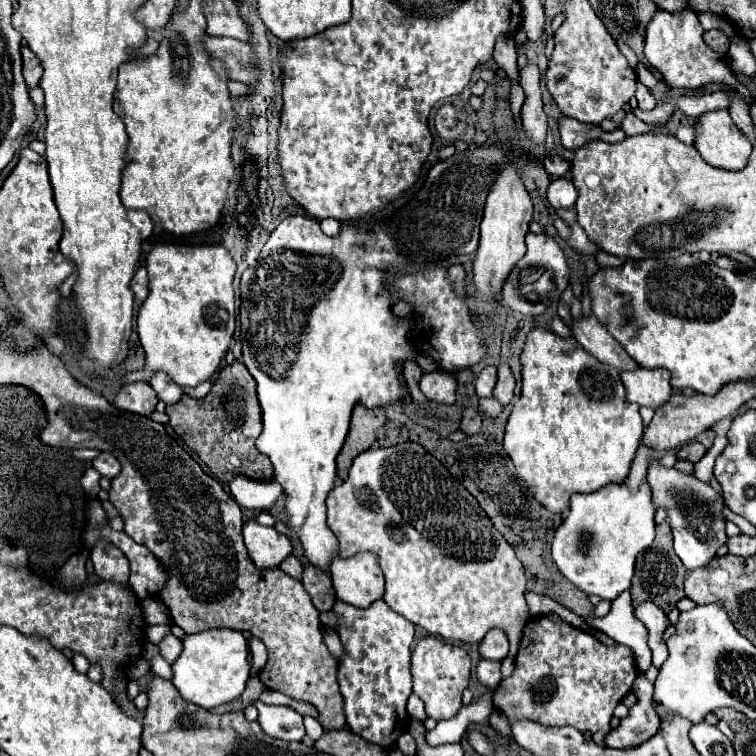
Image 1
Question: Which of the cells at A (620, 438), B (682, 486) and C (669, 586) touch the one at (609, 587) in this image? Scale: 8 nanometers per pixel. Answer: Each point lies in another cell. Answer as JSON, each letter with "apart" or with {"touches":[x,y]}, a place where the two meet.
{"A":{"touches":[591,492]},"B":{"touches":[651,492]},"C":{"touches":[646,549]}}

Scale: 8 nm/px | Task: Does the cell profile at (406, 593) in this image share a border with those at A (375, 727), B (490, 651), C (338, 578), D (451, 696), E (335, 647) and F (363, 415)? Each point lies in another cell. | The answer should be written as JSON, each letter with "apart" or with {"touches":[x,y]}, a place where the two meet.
{"A":{"touches":[397,612]},"B":{"touches":[506,636]},"C":{"touches":[378,564]},"D":{"touches":[447,639]},"E":"apart","F":{"touches":[354,459]}}

